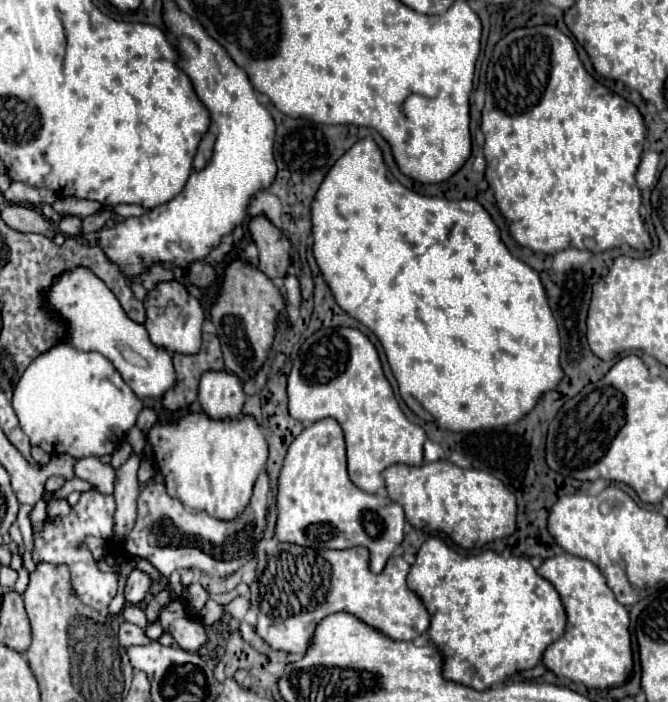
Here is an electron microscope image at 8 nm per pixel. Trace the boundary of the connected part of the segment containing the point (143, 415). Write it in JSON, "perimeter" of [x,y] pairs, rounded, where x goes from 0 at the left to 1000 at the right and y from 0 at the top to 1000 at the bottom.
{"perimeter":[[[216,580],[208,588],[204,607],[214,615],[220,615],[231,603],[235,601],[237,593],[228,581]]]}

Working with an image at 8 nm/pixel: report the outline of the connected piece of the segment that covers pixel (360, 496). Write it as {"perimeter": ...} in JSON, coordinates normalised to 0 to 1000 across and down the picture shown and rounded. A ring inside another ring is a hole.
{"perimeter":[[[479,597],[461,605],[431,637],[425,662],[416,679],[416,702],[413,702],[413,754],[410,765],[422,774],[440,774],[449,779],[467,782],[521,782],[542,776],[554,785],[554,813],[569,816],[578,805],[578,796],[587,785],[602,774],[605,765],[605,728],[596,717],[581,708],[554,705],[536,697],[518,674],[518,637],[515,617],[503,597]]]}

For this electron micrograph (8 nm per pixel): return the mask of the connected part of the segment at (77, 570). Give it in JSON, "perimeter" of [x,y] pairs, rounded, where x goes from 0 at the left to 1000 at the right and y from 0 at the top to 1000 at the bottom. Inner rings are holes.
{"perimeter":[[[126,699],[123,711],[108,722],[108,728],[99,736],[81,736],[69,739],[63,754],[51,759],[51,799],[72,799],[81,805],[102,805],[108,816],[108,836],[114,839],[117,850],[126,856],[126,862],[138,862],[147,870],[159,870],[168,850],[174,848],[174,819],[156,816],[147,811],[138,788],[123,779],[126,765],[141,762],[153,768],[168,768],[168,731],[171,731],[171,708],[153,705],[147,699]]]}

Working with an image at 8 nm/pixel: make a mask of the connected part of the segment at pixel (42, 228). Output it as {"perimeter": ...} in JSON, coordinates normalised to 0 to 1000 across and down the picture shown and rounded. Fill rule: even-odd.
{"perimeter":[[[12,292],[3,298],[3,312],[9,321],[15,321],[24,329],[36,329],[36,332],[60,332],[69,338],[81,338],[84,323],[60,303],[54,303],[45,295],[33,295],[33,292]]]}

